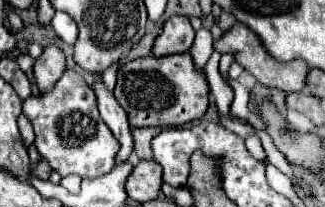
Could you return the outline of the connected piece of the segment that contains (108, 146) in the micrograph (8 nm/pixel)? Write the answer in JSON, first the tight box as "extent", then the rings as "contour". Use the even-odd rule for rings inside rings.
{"extent":[23,69,119,177],"contour":[[[67,69],[53,89],[27,97],[23,101],[23,115],[35,129],[35,147],[39,155],[47,159],[51,169],[61,177],[71,173],[79,177],[99,177],[113,169],[119,141],[113,137],[105,121],[101,121],[95,93],[77,71]]]}

